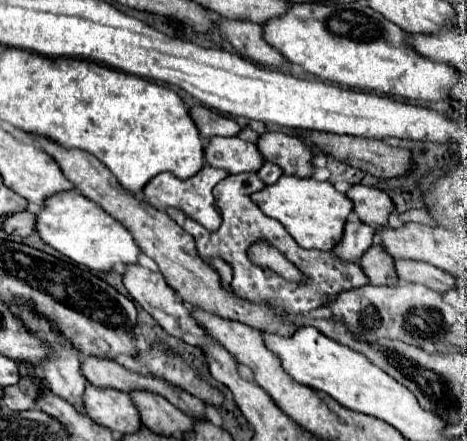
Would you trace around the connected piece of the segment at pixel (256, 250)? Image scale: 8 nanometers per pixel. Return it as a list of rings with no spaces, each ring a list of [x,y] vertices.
[[[266,241],[252,243],[248,247],[248,259],[252,263],[256,263],[258,267],[266,267],[266,269],[278,273],[282,279],[288,279],[294,283],[306,281],[306,275],[302,275],[302,271],[298,271],[298,267],[294,267],[294,263],[288,263],[284,253],[280,253],[276,247],[270,247],[270,243],[266,243]]]

